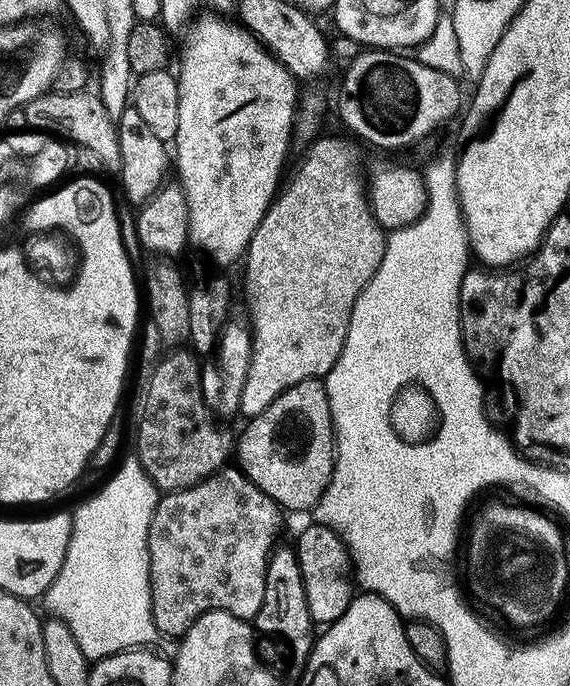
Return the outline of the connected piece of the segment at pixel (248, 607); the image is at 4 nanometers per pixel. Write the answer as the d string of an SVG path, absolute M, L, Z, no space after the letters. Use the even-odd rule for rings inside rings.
M225 466L186 489L165 492L156 504L148 531L148 577L152 583L152 617L157 633L183 637L202 614L221 608L251 621L260 613L268 560L277 547L282 509L236 466Z

